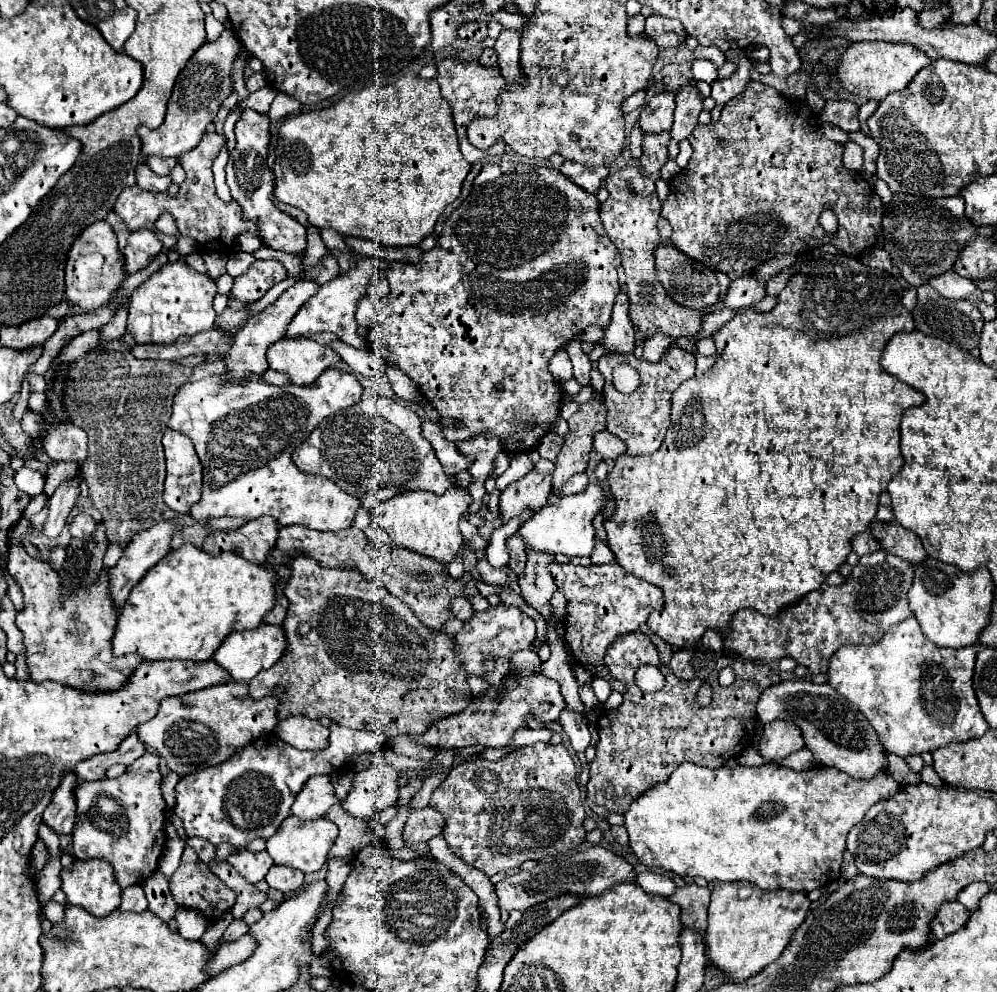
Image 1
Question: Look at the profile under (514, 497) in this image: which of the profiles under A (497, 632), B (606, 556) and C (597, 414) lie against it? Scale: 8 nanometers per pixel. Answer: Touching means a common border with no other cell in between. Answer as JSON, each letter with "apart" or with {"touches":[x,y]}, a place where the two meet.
{"A":"apart","B":"apart","C":{"touches":[550,485]}}

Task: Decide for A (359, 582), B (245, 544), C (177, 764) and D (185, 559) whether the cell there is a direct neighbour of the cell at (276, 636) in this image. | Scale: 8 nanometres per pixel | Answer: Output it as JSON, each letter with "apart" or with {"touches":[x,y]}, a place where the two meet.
{"A":{"touches":[277,659]},"B":"apart","C":{"touches":[239,681]},"D":{"touches":[231,632]}}

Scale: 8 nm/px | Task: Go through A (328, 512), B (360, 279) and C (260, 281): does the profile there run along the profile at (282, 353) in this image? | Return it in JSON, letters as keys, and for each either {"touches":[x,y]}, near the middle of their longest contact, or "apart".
{"A":{"touches":[322,372]},"B":{"touches":[296,337]},"C":"apart"}

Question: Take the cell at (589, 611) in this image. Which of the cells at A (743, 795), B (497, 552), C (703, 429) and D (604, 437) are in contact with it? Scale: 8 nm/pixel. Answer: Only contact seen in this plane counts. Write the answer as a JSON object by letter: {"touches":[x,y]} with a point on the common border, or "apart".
{"A":"apart","B":"apart","C":{"touches":[654,610]},"D":"apart"}

